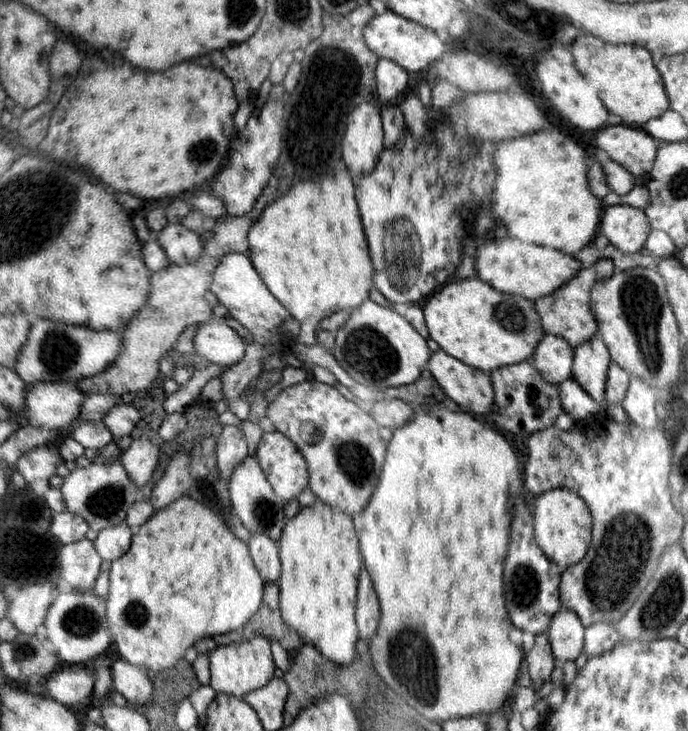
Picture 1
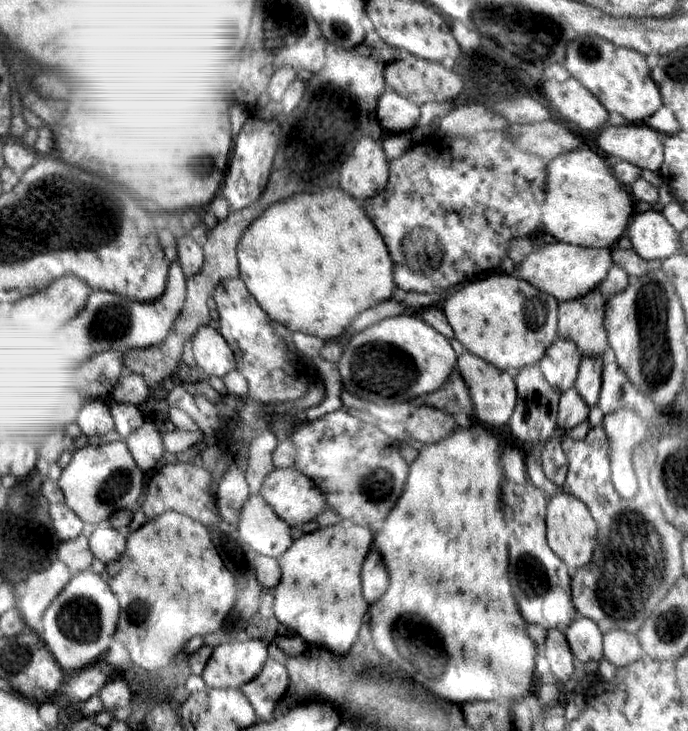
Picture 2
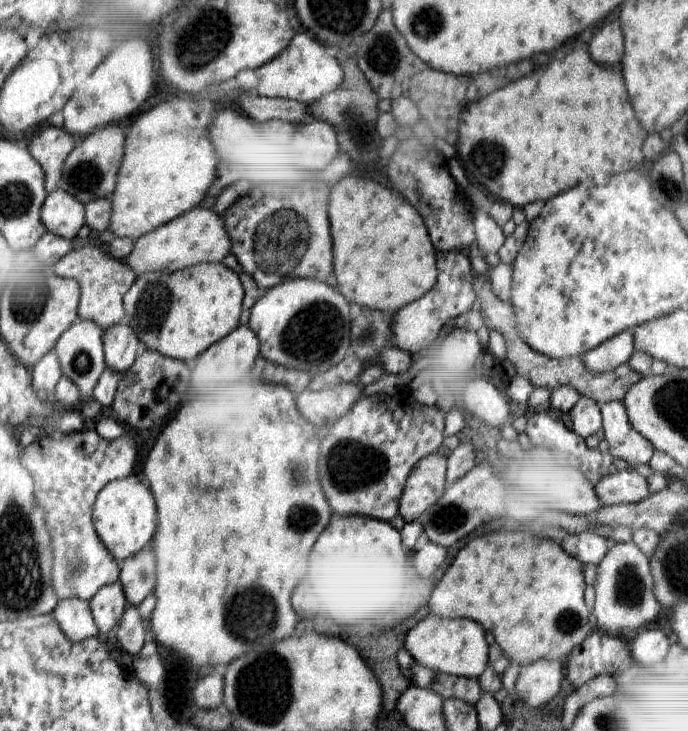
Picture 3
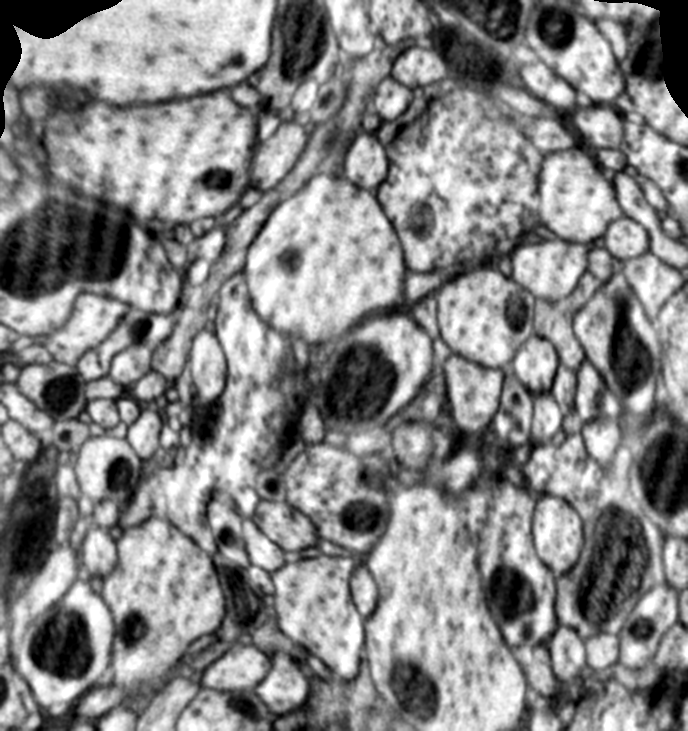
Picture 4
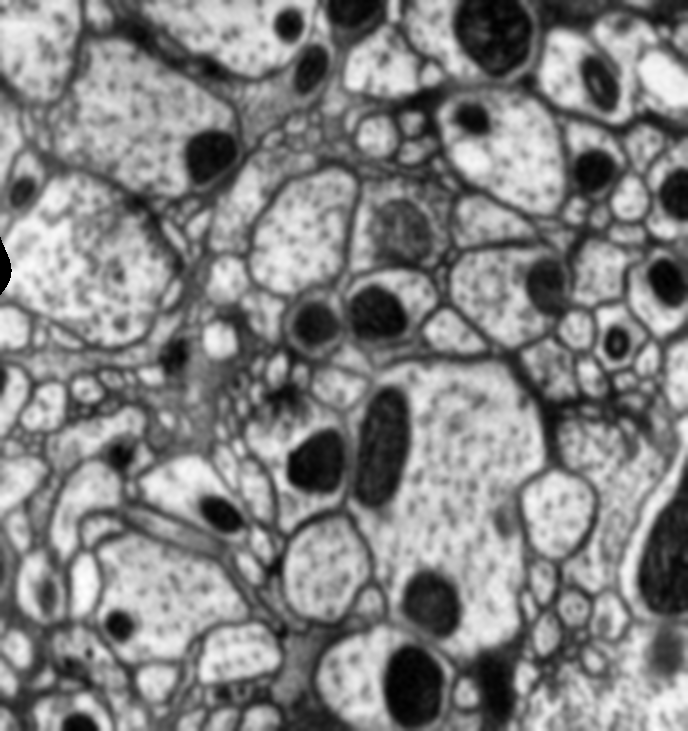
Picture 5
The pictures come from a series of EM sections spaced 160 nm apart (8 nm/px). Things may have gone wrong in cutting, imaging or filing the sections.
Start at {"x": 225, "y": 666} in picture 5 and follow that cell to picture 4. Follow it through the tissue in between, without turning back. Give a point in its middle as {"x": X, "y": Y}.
{"x": 243, "y": 668}

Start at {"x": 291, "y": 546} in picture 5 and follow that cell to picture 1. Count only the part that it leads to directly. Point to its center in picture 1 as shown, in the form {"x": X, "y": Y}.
{"x": 320, "y": 561}

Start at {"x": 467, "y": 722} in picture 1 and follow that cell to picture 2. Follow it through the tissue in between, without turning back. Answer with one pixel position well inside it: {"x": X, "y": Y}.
{"x": 490, "y": 720}

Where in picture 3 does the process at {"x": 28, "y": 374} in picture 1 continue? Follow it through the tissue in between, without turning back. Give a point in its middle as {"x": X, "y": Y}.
{"x": 616, "y": 351}

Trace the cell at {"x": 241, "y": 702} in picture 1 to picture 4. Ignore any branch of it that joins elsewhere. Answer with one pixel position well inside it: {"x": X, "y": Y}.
{"x": 214, "y": 721}

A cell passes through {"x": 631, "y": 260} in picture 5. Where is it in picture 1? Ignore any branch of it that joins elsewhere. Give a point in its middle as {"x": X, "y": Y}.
{"x": 567, "y": 311}

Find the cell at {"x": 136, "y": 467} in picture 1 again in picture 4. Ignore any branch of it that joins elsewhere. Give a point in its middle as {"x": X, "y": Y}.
{"x": 142, "y": 439}

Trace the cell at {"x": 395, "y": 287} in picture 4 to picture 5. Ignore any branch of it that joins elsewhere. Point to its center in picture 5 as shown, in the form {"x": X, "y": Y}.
{"x": 299, "y": 237}

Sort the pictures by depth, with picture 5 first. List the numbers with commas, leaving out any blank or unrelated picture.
5, 3, 1, 2, 4

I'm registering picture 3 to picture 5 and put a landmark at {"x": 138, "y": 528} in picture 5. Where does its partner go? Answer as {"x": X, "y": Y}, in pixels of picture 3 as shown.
{"x": 540, "y": 534}

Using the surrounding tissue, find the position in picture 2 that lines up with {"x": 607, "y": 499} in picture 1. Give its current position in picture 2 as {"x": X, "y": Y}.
{"x": 605, "y": 503}

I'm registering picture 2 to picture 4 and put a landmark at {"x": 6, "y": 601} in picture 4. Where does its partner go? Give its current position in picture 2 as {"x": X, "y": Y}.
{"x": 23, "y": 583}

